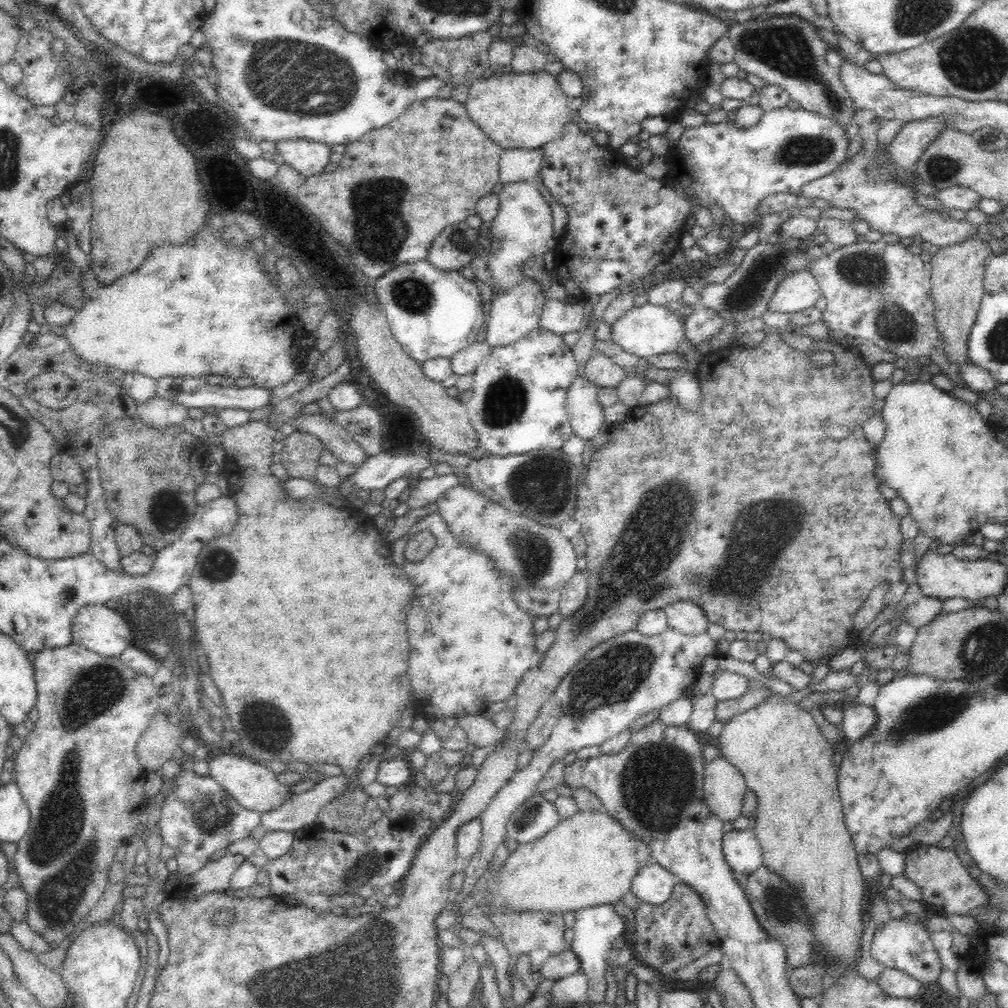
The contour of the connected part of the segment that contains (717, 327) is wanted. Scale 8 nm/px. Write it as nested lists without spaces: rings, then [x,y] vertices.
[[[708,307],[695,308],[683,321],[685,337],[692,343],[694,350],[699,344],[710,340],[713,335],[720,332],[725,322],[720,313]]]

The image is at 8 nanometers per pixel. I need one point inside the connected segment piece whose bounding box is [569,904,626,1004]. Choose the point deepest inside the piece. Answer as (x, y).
(596, 928)

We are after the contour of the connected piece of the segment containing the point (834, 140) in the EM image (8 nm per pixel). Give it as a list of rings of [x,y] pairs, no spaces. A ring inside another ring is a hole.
[[[802,107],[764,111],[760,121],[748,129],[736,127],[734,121],[685,128],[680,140],[670,148],[666,157],[670,170],[662,180],[688,198],[692,205],[688,216],[696,214],[697,204],[707,208],[716,204],[734,223],[754,224],[759,200],[764,196],[799,193],[802,185],[830,174],[847,156],[847,128]]]

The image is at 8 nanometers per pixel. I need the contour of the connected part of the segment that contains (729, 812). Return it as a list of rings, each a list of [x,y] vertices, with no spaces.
[[[723,756],[704,765],[703,791],[708,809],[720,821],[734,821],[741,816],[747,784],[743,774]]]

